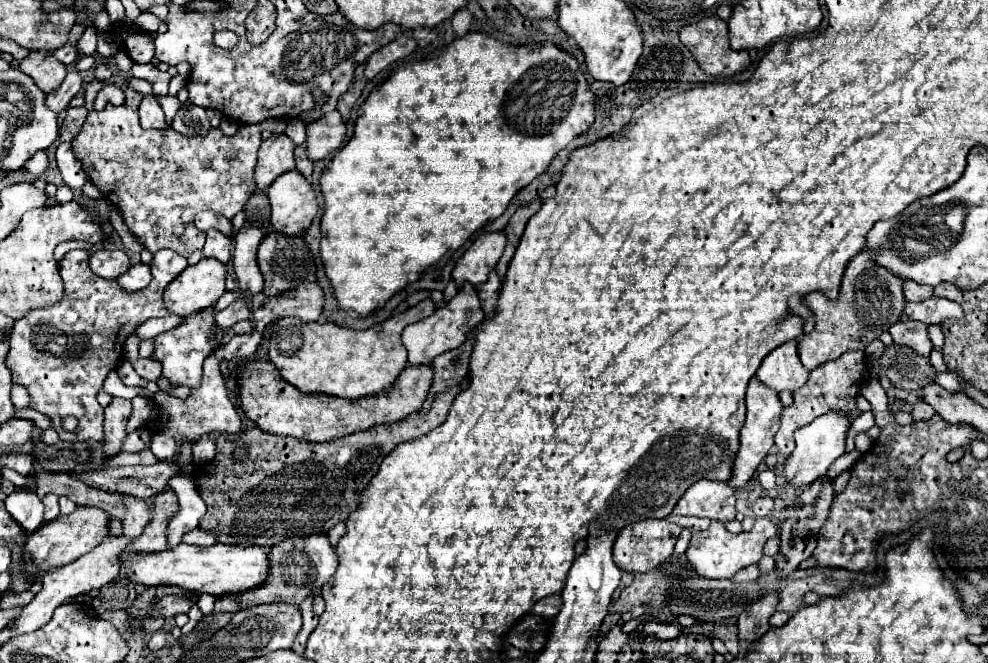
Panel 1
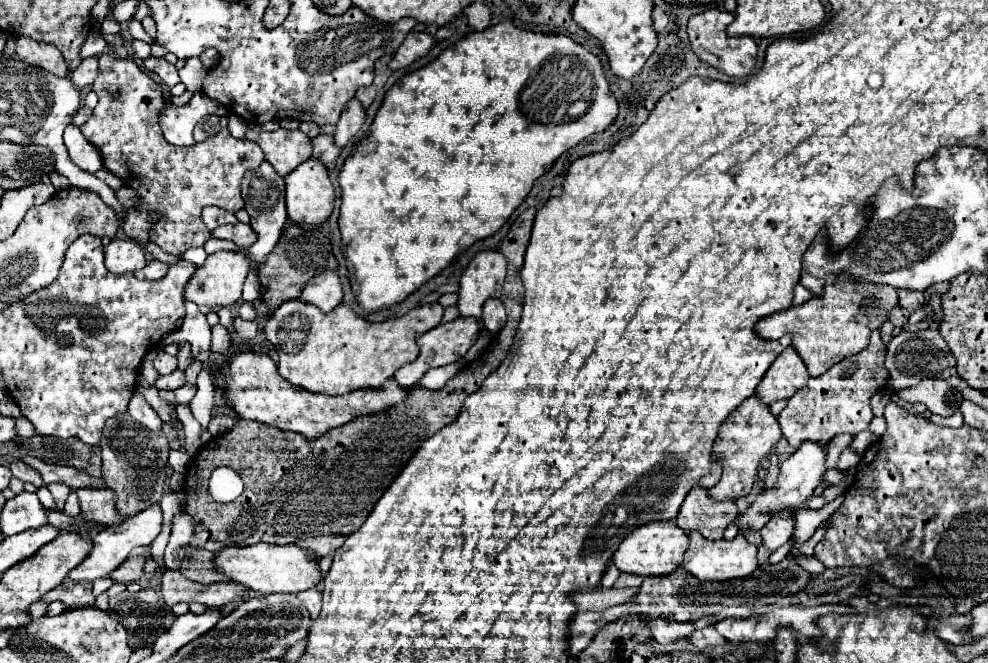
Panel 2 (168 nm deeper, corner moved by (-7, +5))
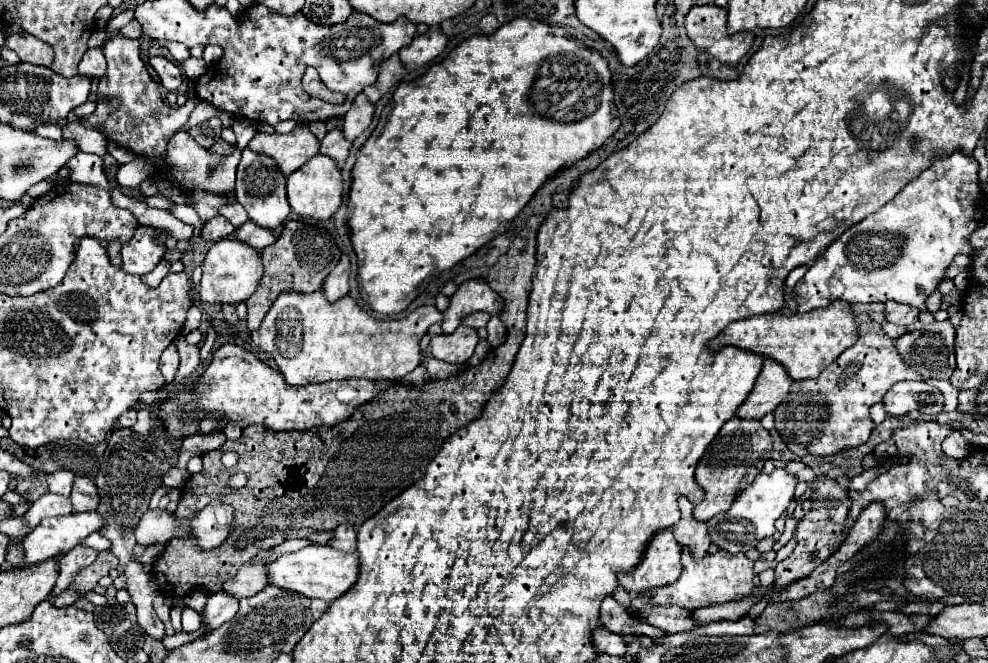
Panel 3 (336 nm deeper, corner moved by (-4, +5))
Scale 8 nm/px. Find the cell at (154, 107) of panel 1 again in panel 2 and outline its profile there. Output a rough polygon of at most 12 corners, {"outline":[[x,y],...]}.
{"outline":[[195,91],[187,105],[165,101],[159,125],[173,145],[193,145],[205,115],[227,115],[219,101]]}

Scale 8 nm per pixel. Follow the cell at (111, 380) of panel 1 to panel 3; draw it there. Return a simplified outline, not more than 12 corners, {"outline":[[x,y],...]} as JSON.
{"outline":[[182,335],[174,341],[180,351],[174,385],[182,387],[200,365],[200,347]]}

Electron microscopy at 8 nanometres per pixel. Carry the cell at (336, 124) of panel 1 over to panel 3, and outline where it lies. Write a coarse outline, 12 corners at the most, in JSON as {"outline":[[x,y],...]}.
{"outline":[[364,93],[344,115],[344,137],[354,141],[372,123],[374,105]]}

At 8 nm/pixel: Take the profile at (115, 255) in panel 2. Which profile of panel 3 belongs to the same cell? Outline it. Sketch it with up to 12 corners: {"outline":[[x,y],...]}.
{"outline":[[140,227],[122,247],[122,269],[150,273],[166,255],[154,227]]}

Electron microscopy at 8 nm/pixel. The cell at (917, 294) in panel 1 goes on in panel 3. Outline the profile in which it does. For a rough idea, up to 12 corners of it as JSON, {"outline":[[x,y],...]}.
{"outline":[[886,303],[886,319],[896,325],[910,325],[918,309]]}

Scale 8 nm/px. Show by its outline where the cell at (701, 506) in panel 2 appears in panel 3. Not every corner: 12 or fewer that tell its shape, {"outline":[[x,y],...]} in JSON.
{"outline":[[680,497],[682,519],[672,527],[678,545],[698,561],[706,555],[708,527],[692,517],[694,505]]}

